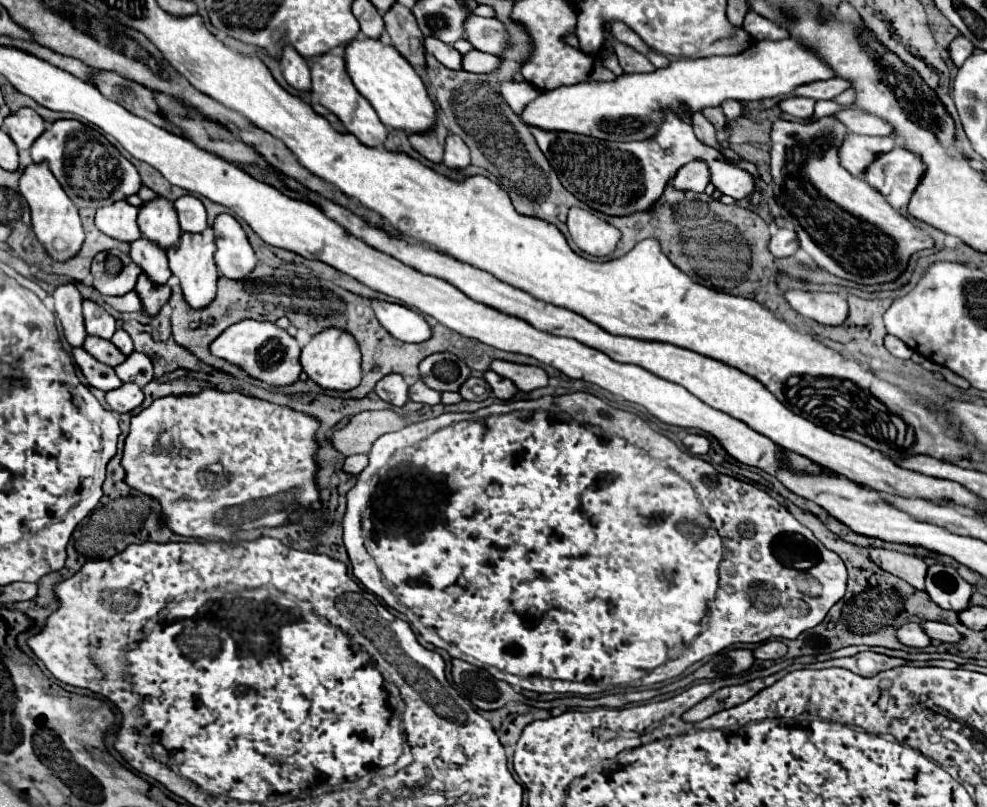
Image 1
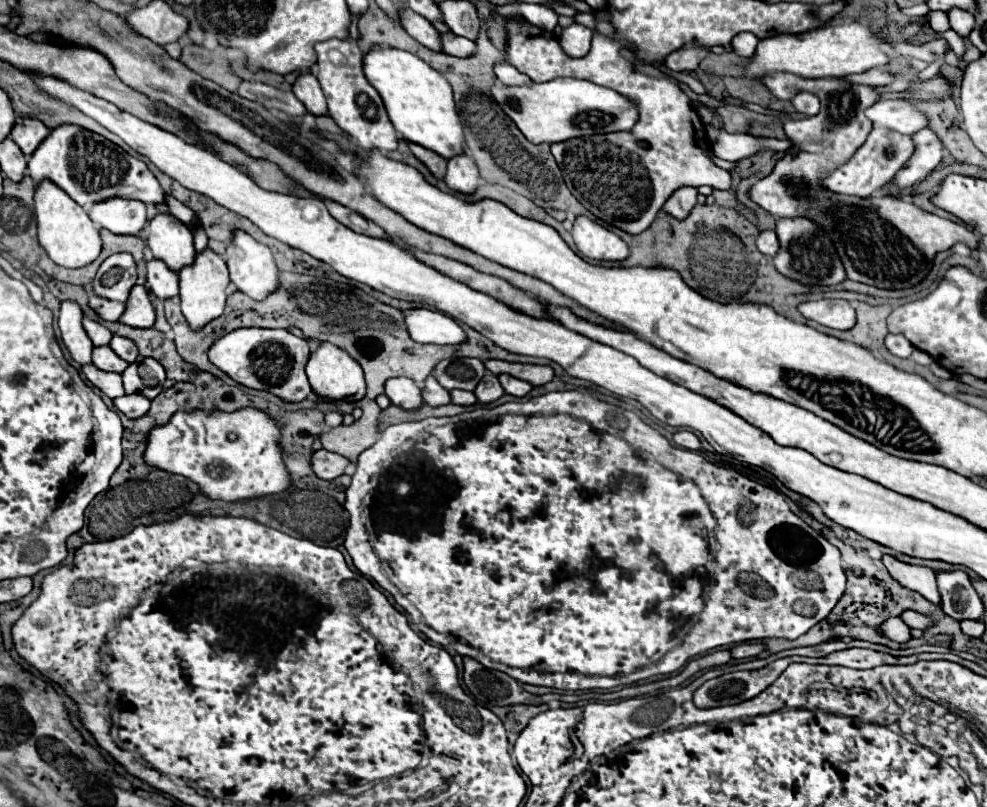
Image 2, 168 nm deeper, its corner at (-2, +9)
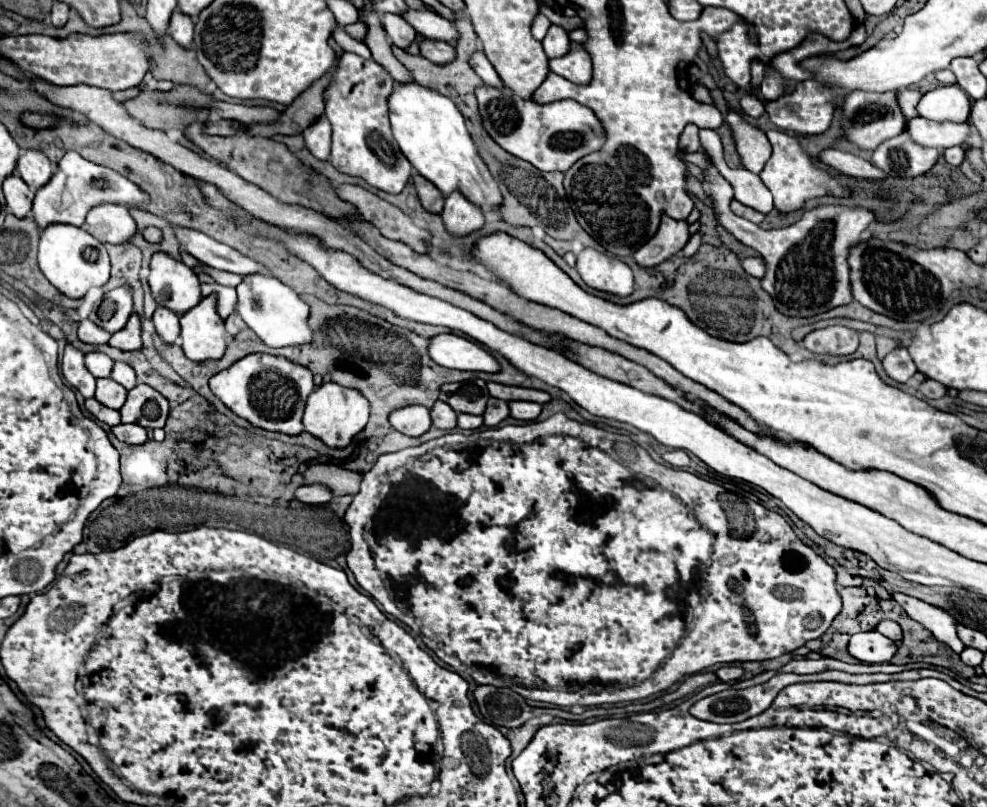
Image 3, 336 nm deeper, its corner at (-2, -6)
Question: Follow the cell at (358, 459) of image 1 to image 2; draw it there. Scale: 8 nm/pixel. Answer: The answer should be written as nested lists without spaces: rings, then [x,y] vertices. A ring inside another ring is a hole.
[[[324,448],[316,450],[314,456],[312,456],[312,468],[314,468],[314,474],[322,480],[334,480],[338,476],[344,474],[346,466],[350,466],[352,462],[346,460],[344,456],[340,454],[332,454]]]

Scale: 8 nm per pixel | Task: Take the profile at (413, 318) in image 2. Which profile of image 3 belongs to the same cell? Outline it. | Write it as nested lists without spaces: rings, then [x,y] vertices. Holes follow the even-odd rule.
[[[438,335],[430,339],[428,347],[430,357],[448,369],[460,369],[460,371],[486,371],[486,373],[498,373],[500,363],[496,357],[486,351],[480,343],[458,337],[458,335]]]

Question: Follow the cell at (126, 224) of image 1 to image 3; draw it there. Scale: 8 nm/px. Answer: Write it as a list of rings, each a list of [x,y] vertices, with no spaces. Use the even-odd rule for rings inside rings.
[[[96,205],[88,211],[86,231],[102,243],[124,243],[136,233],[136,223],[124,205]]]

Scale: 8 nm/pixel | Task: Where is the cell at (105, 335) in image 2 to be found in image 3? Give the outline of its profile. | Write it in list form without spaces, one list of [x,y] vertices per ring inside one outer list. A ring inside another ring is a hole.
[[[88,353],[88,355],[86,355],[86,369],[88,369],[96,379],[110,377],[112,367],[114,367],[114,361],[110,361],[108,355],[102,355],[102,353]]]

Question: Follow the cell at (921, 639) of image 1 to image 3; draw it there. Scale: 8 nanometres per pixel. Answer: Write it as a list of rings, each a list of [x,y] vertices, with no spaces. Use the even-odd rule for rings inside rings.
[[[876,631],[856,633],[848,641],[848,653],[862,663],[886,663],[896,651],[894,641],[878,635]]]

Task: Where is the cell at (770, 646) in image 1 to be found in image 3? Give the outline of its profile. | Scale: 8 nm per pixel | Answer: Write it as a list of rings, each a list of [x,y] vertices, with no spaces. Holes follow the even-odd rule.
[[[724,665],[724,667],[720,667],[720,669],[716,671],[716,677],[718,677],[720,681],[728,683],[728,681],[740,679],[742,673],[744,673],[744,671],[742,671],[742,667],[738,667],[738,665]]]

